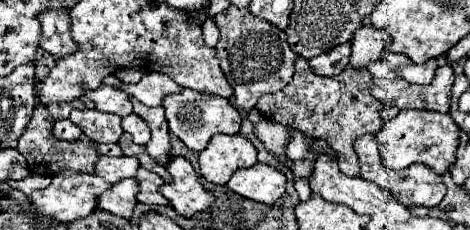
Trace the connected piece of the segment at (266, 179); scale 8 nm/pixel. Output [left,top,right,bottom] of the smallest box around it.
[228,162,286,204]

